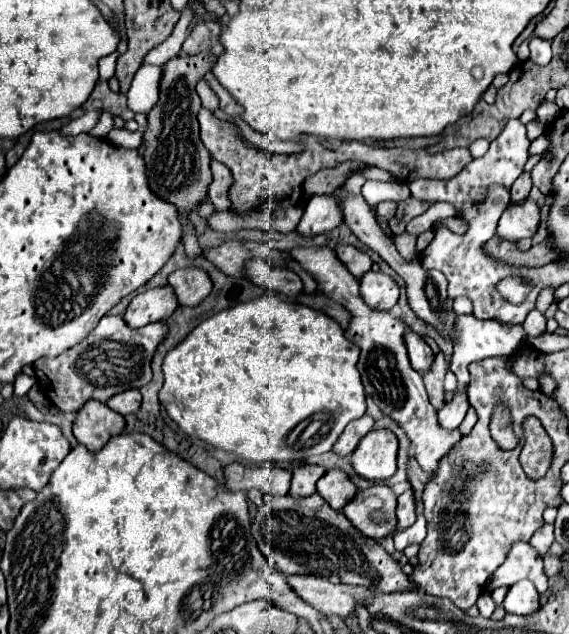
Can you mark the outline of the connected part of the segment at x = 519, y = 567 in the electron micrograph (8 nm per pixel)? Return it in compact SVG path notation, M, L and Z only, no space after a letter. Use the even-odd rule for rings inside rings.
M515 542L507 560L493 572L487 586L492 591L501 586L512 586L519 580L531 580L539 594L547 590L547 574L543 570L541 554L529 542Z

